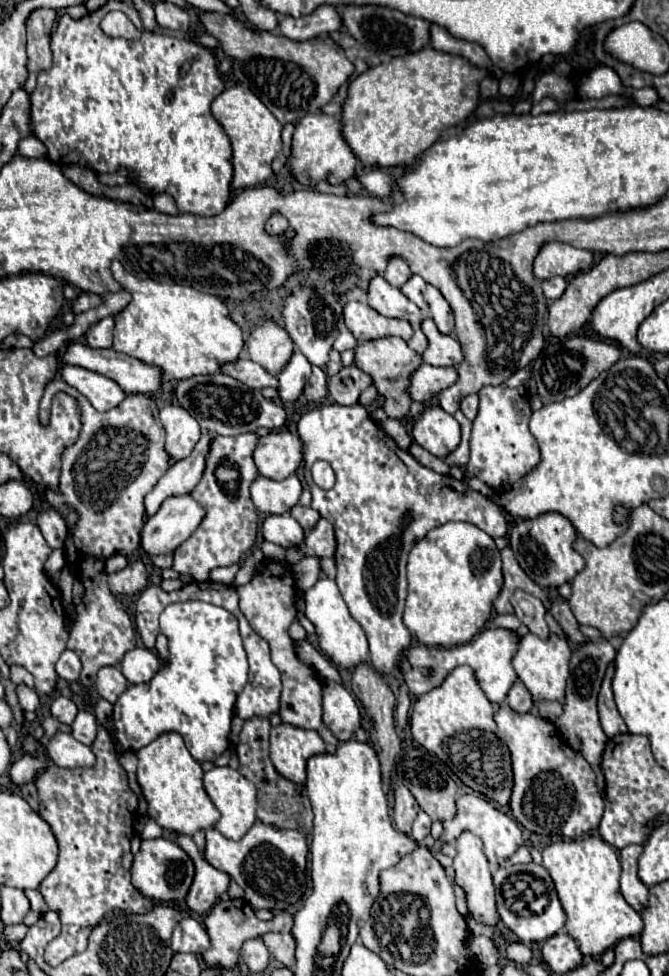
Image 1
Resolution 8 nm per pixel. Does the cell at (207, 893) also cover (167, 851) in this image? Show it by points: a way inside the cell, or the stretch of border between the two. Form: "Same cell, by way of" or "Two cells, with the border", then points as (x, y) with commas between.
Two cells, with the border (165, 834), (190, 856), (195, 866), (194, 879), (185, 899)

